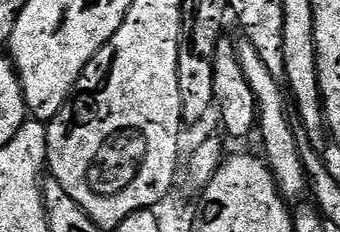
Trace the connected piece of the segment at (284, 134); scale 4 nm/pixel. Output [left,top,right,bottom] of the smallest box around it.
[238,41,309,201]

